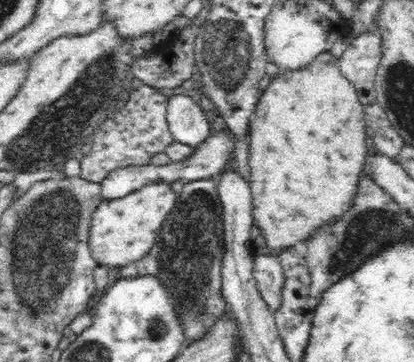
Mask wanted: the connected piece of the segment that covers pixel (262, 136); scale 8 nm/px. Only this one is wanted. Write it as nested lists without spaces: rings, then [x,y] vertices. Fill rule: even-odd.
[[[327,51],[325,54],[319,55],[306,67],[305,70],[298,70],[297,73],[284,74],[275,72],[272,76],[272,81],[269,86],[261,93],[256,105],[254,119],[250,122],[250,141],[248,143],[249,153],[249,171],[251,172],[251,192],[254,204],[255,225],[263,231],[265,243],[271,249],[270,253],[279,255],[281,251],[293,247],[299,241],[307,241],[309,237],[313,237],[313,233],[323,227],[333,223],[337,217],[341,217],[345,211],[349,211],[353,205],[354,198],[358,192],[360,179],[363,178],[364,168],[366,167],[367,149],[367,132],[366,119],[363,109],[363,104],[359,100],[358,91],[355,90],[354,84],[350,82],[342,74],[338,66],[338,58]]]

